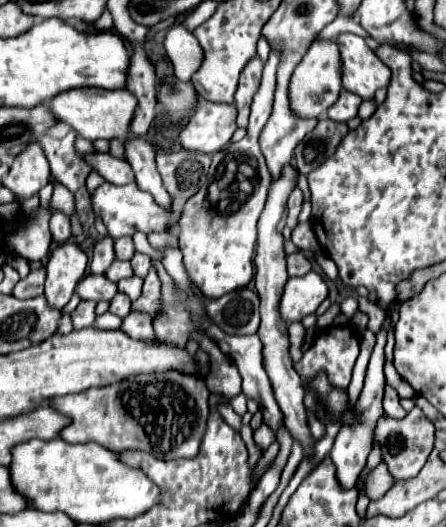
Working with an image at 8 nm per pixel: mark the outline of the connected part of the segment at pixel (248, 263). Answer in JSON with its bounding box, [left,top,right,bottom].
[179,51,279,299]

